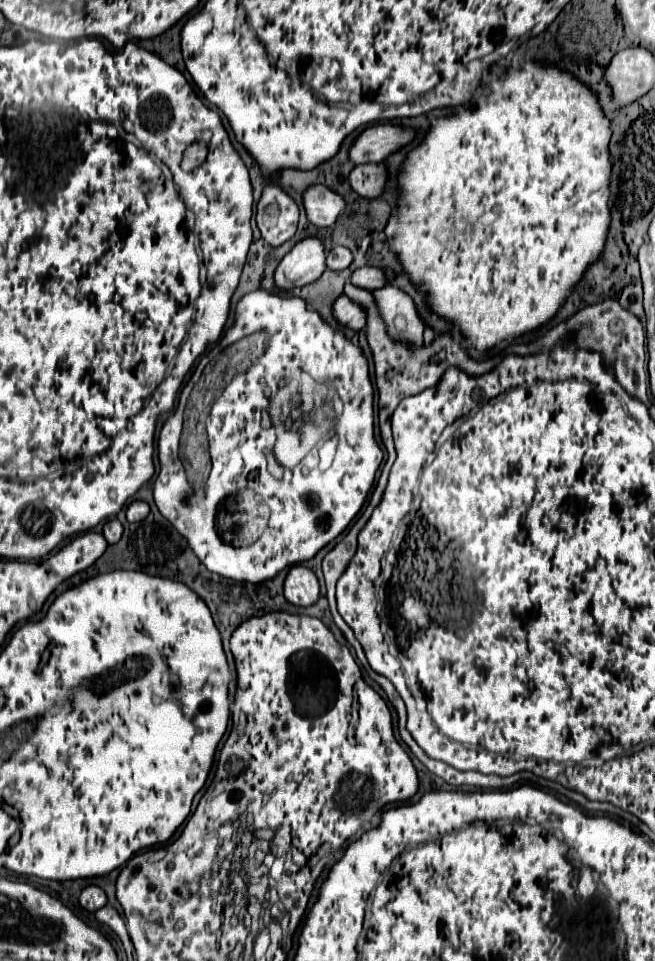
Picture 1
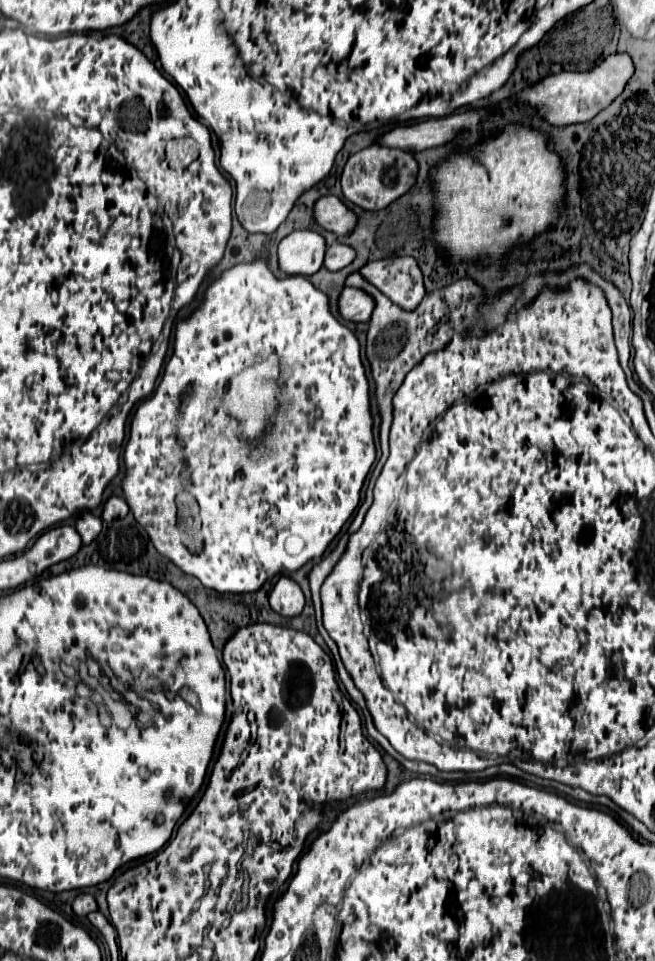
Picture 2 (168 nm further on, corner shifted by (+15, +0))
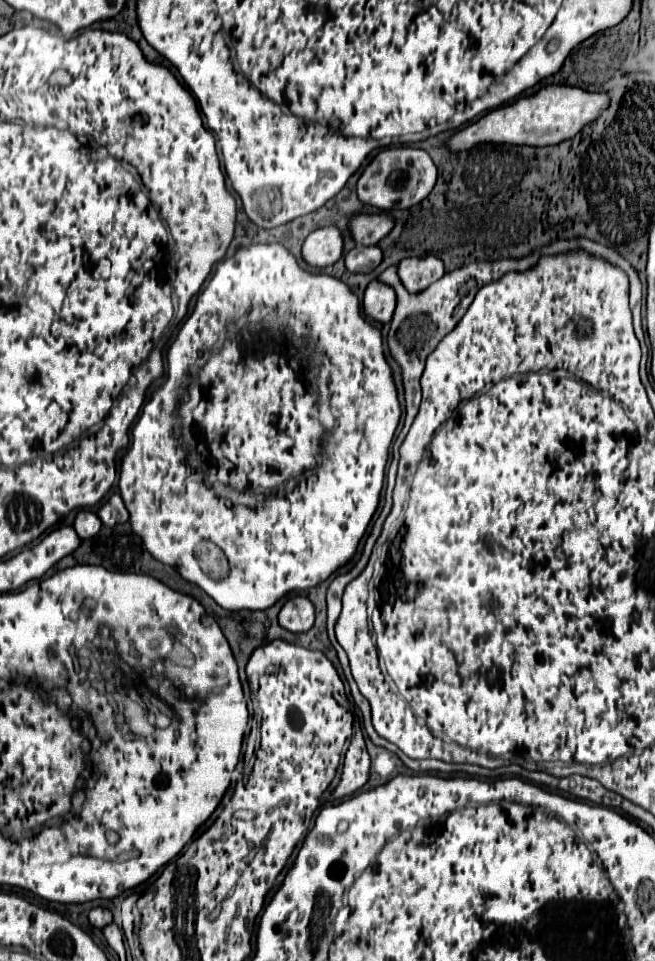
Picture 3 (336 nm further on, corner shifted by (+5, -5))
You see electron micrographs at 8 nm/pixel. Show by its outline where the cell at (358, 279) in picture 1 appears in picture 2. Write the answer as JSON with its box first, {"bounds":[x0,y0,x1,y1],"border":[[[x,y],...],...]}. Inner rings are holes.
{"bounds":[359,257,425,311],"border":[[[413,257],[371,261],[359,273],[405,311],[415,311],[425,297],[423,275]]]}

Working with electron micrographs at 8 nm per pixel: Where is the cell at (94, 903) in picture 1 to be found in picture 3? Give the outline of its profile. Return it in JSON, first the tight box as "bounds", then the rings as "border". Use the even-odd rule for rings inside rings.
{"bounds":[89,908,113,928],"border":[[[93,908],[93,910],[89,912],[89,922],[91,922],[95,928],[105,928],[107,924],[113,922],[113,916],[111,916],[111,912],[105,910],[105,908]]]}

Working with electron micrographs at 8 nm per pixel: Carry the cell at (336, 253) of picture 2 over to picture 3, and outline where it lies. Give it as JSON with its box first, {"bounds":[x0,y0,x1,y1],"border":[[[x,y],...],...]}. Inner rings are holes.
{"bounds":[345,246,383,272],"border":[[[355,246],[345,256],[345,266],[349,272],[371,272],[375,270],[383,260],[383,252],[379,246]]]}

